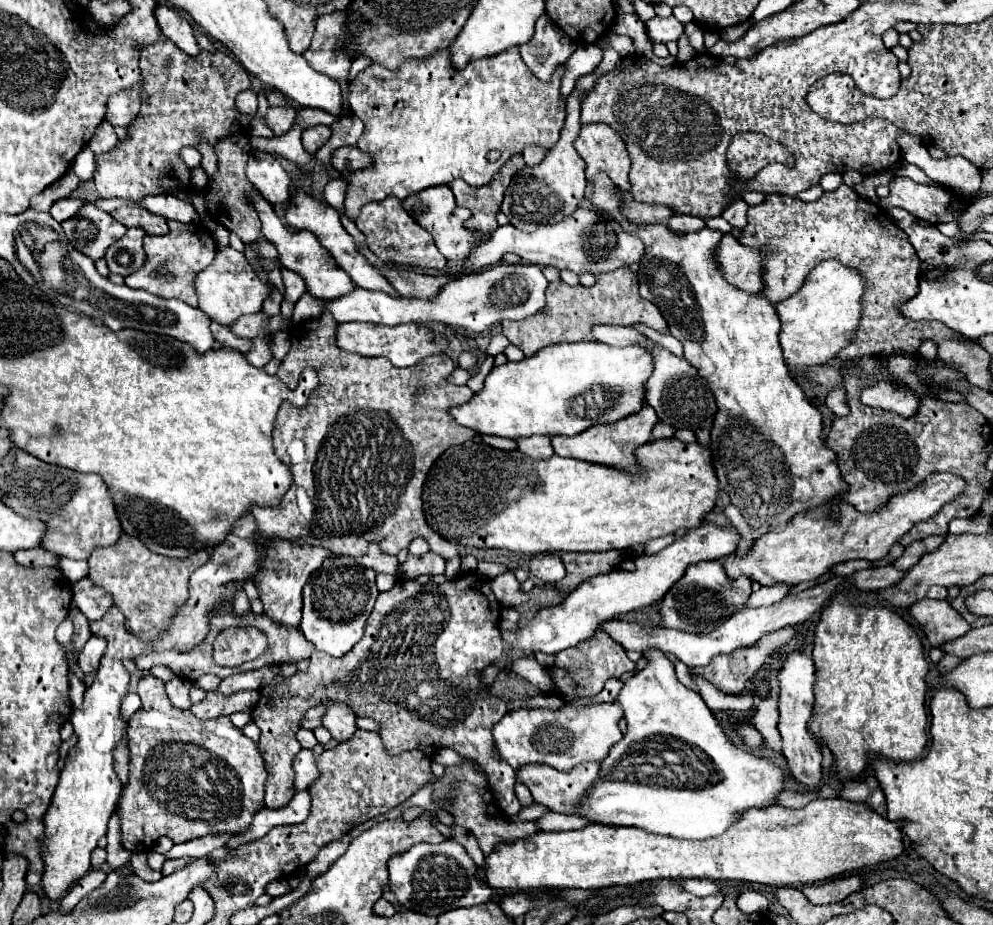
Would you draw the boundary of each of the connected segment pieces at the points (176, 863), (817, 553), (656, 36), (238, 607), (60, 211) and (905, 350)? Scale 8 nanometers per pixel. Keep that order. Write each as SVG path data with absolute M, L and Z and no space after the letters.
M190 856L178 858L178 860L166 860L166 864L164 864L164 868L162 868L162 874L168 876L168 874L172 874L172 872L176 872L176 870L182 870L182 866L188 866L190 862L194 862L194 858L190 858Z
M930 474L914 490L892 496L886 506L868 514L860 514L846 502L842 502L840 506L838 522L832 522L828 518L826 506L804 510L798 512L782 530L770 530L756 538L744 556L730 554L730 558L724 558L722 566L732 580L746 576L760 586L772 586L778 582L794 586L804 580L816 580L832 566L848 560L882 560L916 522L932 518L944 504L962 494L964 488L966 482L954 474Z
M654 16L652 20L646 22L646 34L654 44L666 44L670 40L678 40L682 32L684 32L684 26L674 16L668 16L668 18Z
M238 588L236 590L236 596L234 596L234 610L238 612L238 614L248 614L248 610L250 610L250 602L248 602L248 598L246 598L246 592L242 590L242 588Z
M66 198L66 200L58 200L52 208L50 208L50 214L58 220L58 222L64 222L68 218L72 218L80 208L82 208L82 200L74 200L74 198Z
M840 184L832 192L824 192L816 202L802 202L782 194L766 194L762 204L748 208L748 224L738 240L748 248L774 248L774 254L764 258L764 288L758 294L772 304L792 296L802 286L810 270L824 260L834 258L842 266L854 268L866 278L860 326L854 334L856 338L852 338L850 345L838 354L840 360L864 355L888 358L892 354L916 354L924 340L932 340L936 344L942 340L972 342L942 322L914 322L898 314L896 306L918 294L920 260L906 238L906 232L900 230L876 202L864 200L846 184Z

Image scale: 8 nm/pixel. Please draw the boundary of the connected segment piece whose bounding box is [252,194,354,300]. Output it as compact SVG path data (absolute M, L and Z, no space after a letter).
M254 194L254 206L260 214L260 220L262 220L262 238L266 238L268 242L272 242L278 250L278 260L282 264L282 268L286 270L292 270L296 274L302 276L304 284L306 284L306 292L314 298L320 298L320 300L334 300L334 298L340 298L340 296L346 296L348 292L354 290L354 282L350 280L350 276L334 262L332 254L328 250L324 250L320 246L320 242L316 240L316 236L312 232L292 232L282 224L282 220L274 214L272 206L262 198L262 194Z

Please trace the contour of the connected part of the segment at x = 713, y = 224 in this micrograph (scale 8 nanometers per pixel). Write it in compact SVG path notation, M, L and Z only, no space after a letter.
M718 216L718 218L704 218L704 222L706 222L706 226L708 226L710 230L718 230L718 232L722 232L722 234L728 234L728 232L732 230L732 226L730 226L722 216Z

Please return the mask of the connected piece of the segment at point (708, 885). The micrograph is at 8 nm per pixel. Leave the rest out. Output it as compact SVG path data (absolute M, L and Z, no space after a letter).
M682 880L682 888L694 896L710 896L718 892L718 886L712 880Z

